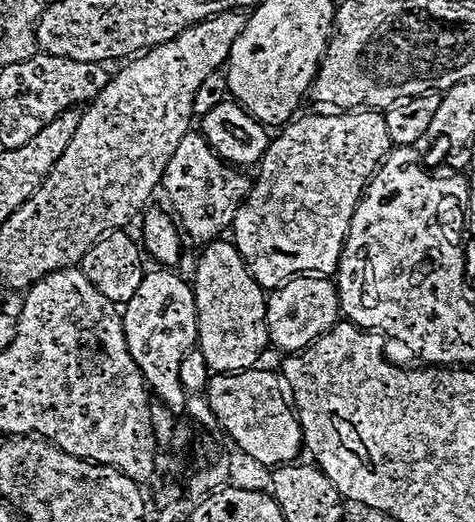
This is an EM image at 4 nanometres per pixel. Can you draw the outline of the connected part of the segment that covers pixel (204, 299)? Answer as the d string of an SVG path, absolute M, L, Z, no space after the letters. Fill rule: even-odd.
M215 239L205 246L194 269L194 298L198 307L198 344L207 370L239 373L259 364L258 356L268 349L266 298L261 285L250 274L246 260L230 239Z

